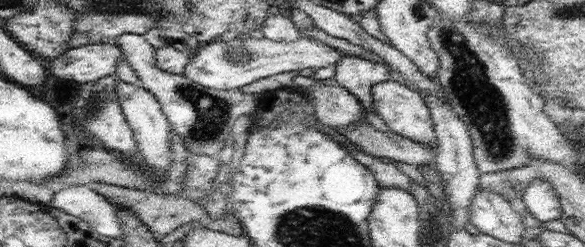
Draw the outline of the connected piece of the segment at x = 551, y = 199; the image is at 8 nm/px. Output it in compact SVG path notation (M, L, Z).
M535 179L527 186L522 200L526 209L539 221L553 221L560 219L562 203L560 195L552 183L543 179Z

